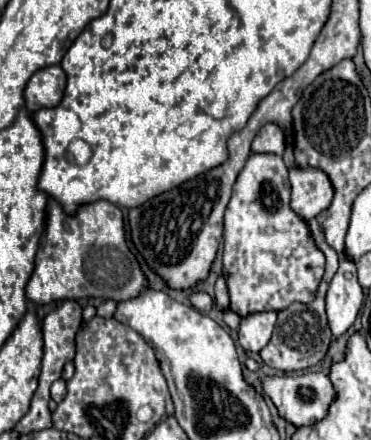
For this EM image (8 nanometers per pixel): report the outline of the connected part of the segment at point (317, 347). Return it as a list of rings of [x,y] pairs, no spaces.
[[[316,218],[308,220],[310,232],[318,244],[318,248],[324,252],[326,256],[326,272],[324,278],[320,282],[318,288],[318,296],[314,302],[310,304],[292,304],[286,310],[282,310],[278,314],[278,322],[272,334],[272,340],[268,342],[266,348],[260,350],[260,356],[264,360],[264,364],[268,364],[274,370],[280,372],[296,372],[296,370],[306,370],[310,366],[316,366],[328,352],[328,346],[332,342],[332,334],[330,334],[330,326],[326,320],[326,312],[324,312],[324,298],[326,298],[326,290],[328,290],[328,282],[334,278],[336,270],[338,270],[338,254],[334,248],[328,246],[328,242],[324,242],[324,232],[320,230],[320,224],[316,222]]]

